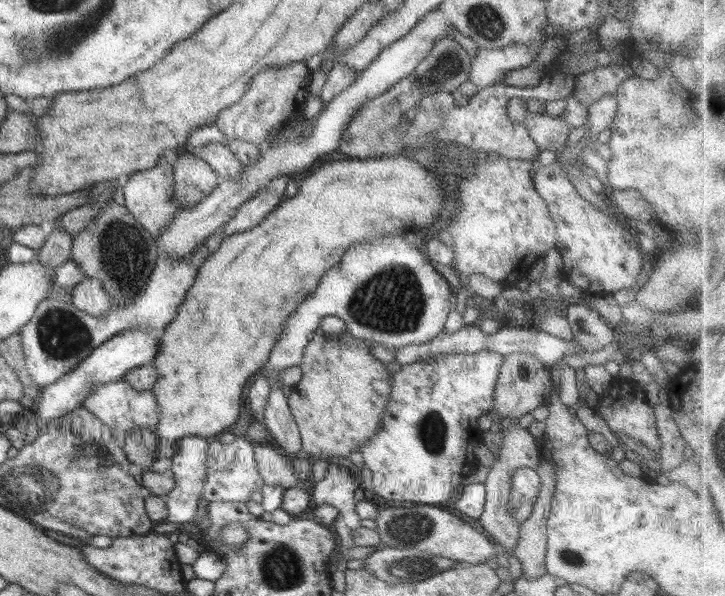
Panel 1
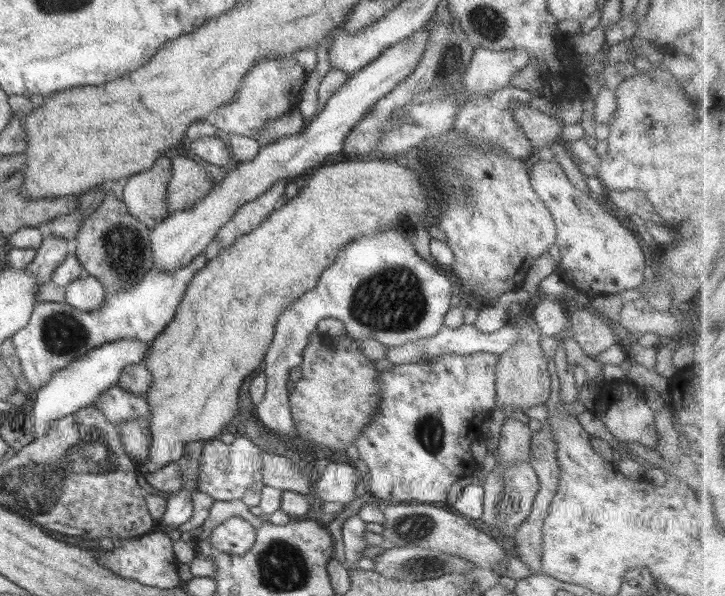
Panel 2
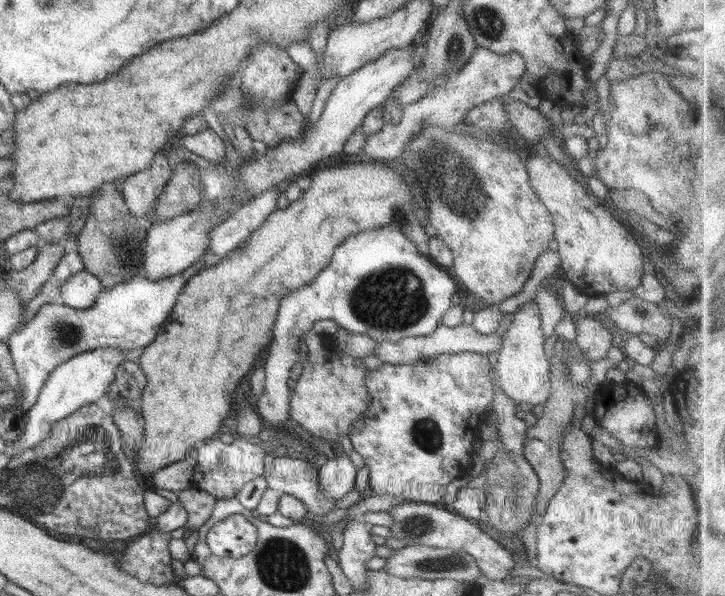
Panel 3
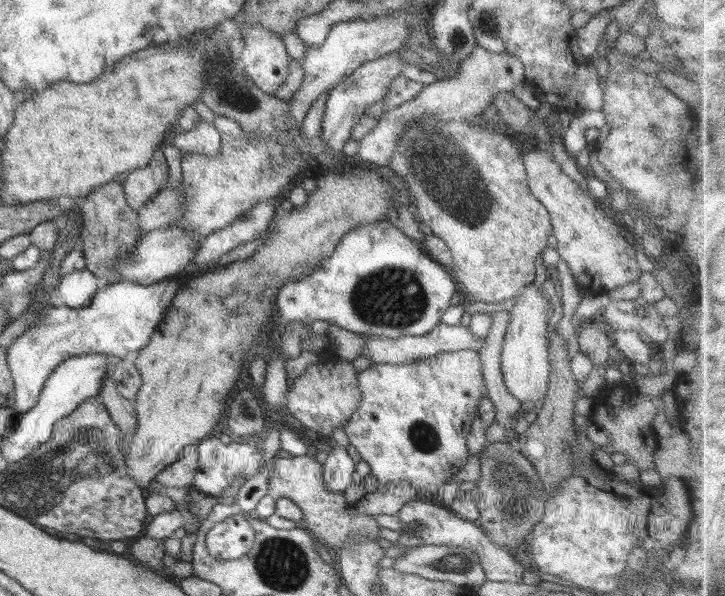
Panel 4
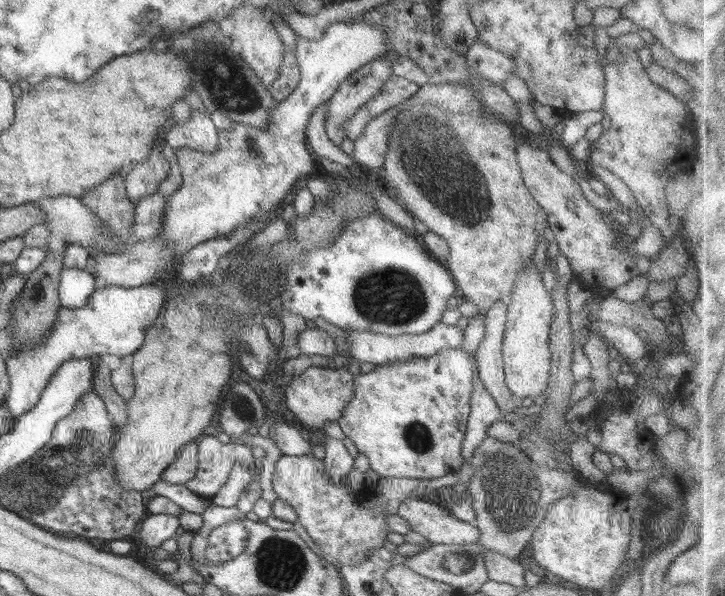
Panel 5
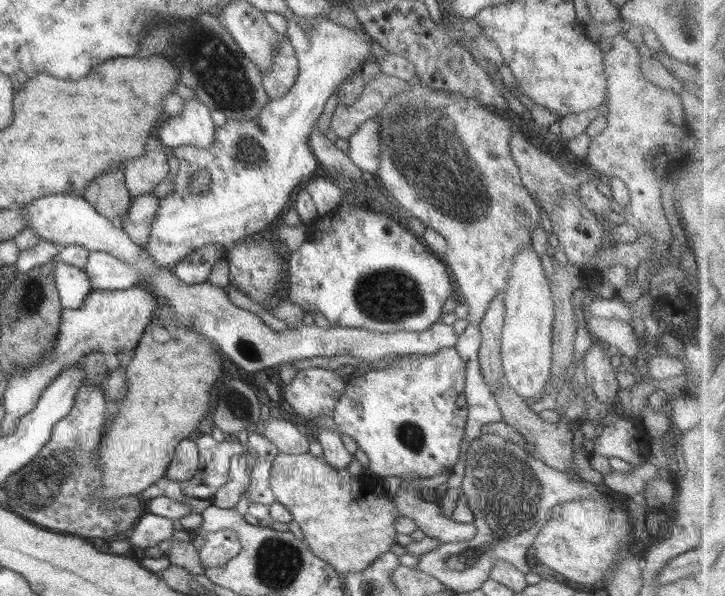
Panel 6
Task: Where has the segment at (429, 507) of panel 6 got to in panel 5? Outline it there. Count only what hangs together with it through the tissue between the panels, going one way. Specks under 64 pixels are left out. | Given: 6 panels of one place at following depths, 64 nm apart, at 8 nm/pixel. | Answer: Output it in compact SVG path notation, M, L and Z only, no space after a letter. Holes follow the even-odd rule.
M407 498L398 507L397 514L410 524L410 531L422 534L432 545L475 544L481 537L476 525L456 518L444 503L436 506L432 502Z

